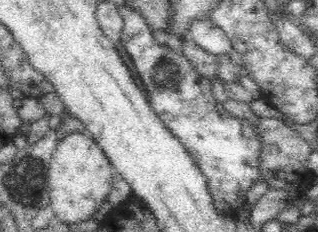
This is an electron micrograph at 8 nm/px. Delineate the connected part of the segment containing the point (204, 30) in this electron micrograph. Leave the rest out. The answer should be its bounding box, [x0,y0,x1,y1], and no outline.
[188,18,232,55]

